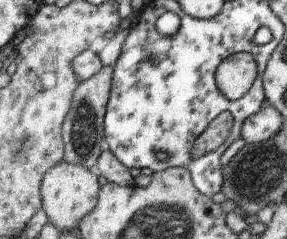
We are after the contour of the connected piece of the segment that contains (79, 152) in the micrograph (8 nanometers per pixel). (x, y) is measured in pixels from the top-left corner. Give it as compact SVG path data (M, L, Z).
M108 67L102 68L98 74L79 79L78 86L74 88L74 94L70 98L70 108L66 112L66 118L62 121L61 138L63 142L63 161L68 164L80 164L88 170L95 171L98 154L106 149L102 138L103 114L112 82L112 74Z

